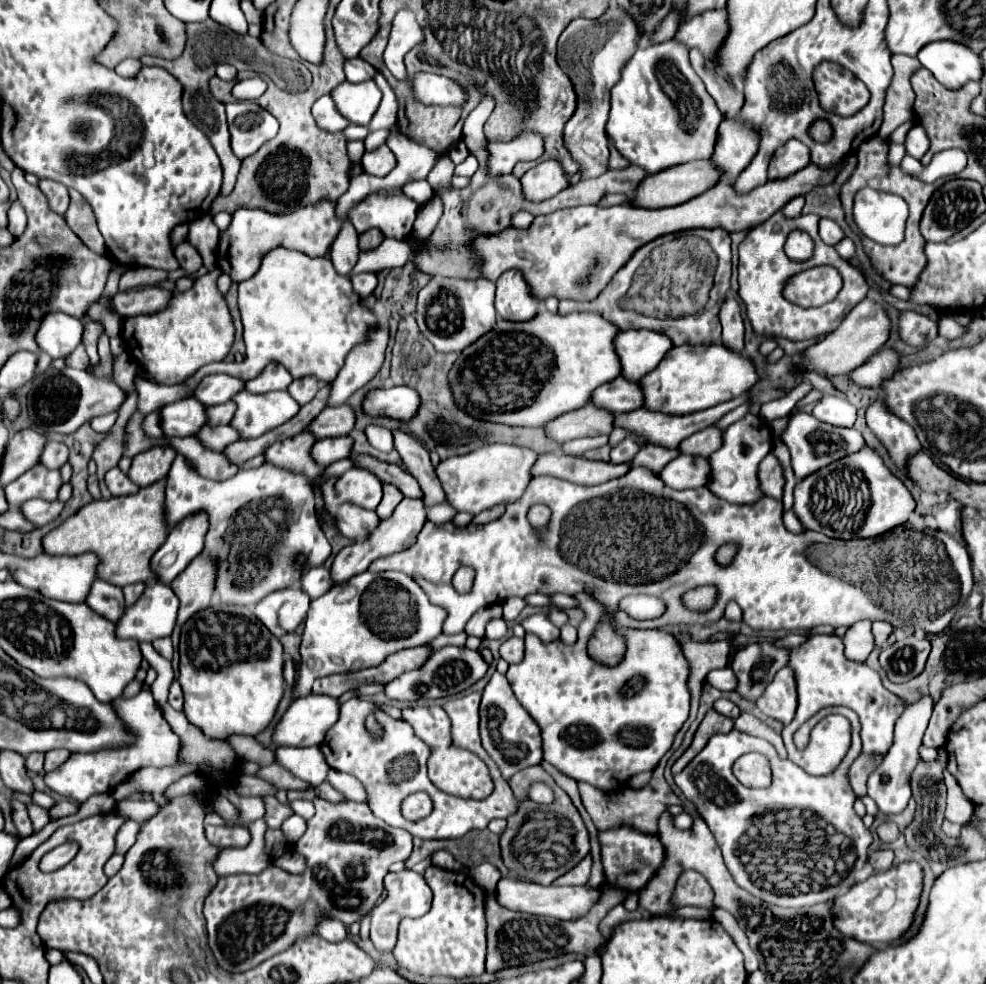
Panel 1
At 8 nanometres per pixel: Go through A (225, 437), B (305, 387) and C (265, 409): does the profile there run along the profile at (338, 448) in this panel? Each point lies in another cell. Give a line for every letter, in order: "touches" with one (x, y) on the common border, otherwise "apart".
A: apart
B: apart
C: apart

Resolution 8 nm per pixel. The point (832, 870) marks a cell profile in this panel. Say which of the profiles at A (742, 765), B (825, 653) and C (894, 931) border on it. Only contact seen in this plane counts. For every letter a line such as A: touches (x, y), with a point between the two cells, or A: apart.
A: touches (749, 786)
B: touches (834, 706)
C: touches (843, 892)

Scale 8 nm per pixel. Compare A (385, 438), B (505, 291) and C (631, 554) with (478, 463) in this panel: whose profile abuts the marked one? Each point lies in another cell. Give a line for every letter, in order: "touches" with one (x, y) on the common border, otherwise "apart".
A: apart
B: apart
C: touches (523, 494)

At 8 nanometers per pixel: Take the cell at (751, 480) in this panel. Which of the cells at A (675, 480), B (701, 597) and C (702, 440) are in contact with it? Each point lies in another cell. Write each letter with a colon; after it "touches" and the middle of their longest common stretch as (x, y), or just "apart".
A: touches (709, 472)
B: apart
C: touches (721, 445)

